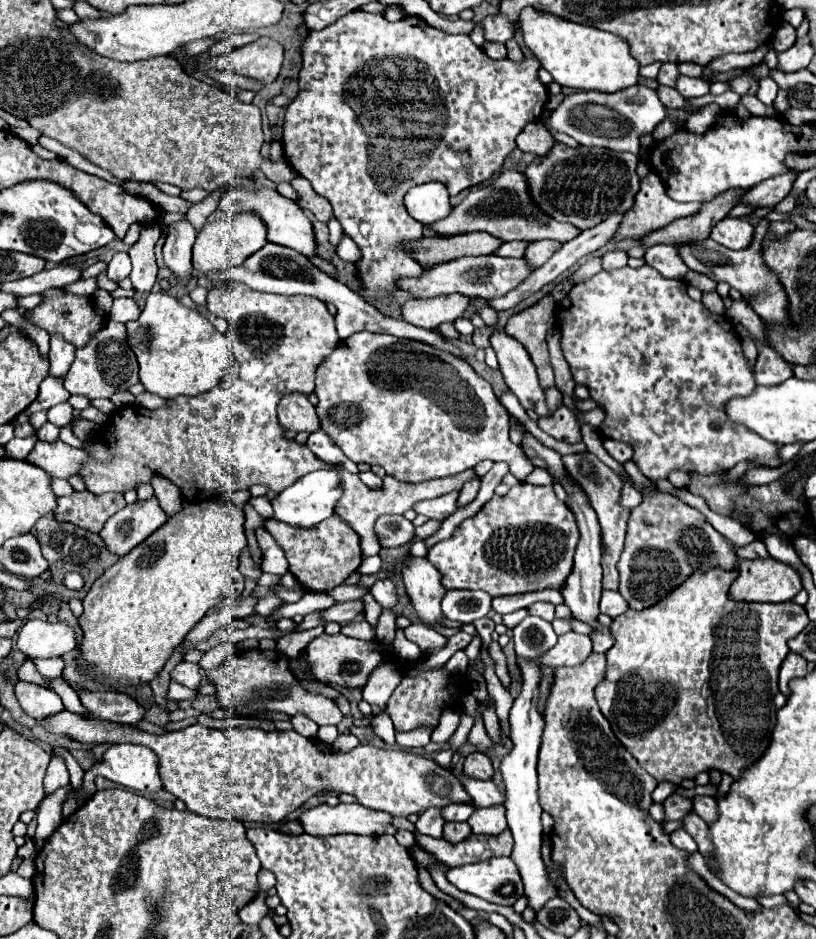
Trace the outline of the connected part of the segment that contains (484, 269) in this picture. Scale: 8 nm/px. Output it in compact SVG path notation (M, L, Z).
M495 254L489 256L469 256L469 258L455 258L437 266L427 268L425 272L421 272L415 278L403 278L397 280L397 288L401 288L403 292L409 292L413 298L435 298L435 296L447 296L447 294L461 294L469 300L473 298L499 298L505 296L507 292L511 292L511 288L517 288L519 282L523 282L533 270L525 264L523 258L515 258L515 260L507 260L507 258L499 258Z

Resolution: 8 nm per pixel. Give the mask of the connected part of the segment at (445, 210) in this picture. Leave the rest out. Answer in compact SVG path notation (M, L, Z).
M427 182L411 188L405 196L405 206L411 218L421 222L423 226L441 220L453 210L449 202L449 192L441 182Z

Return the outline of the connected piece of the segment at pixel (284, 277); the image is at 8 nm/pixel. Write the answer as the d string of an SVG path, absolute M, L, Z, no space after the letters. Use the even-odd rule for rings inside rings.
M267 242L259 252L255 252L255 256L249 256L243 266L233 268L231 272L215 272L215 280L235 280L235 282L243 282L253 290L261 290L261 292L273 292L273 294L303 294L303 296L313 296L319 298L323 302L331 302L337 308L335 314L335 326L337 326L337 334L341 340L349 338L355 332L367 330L367 332L381 332L381 334L391 334L397 338L407 338L407 340L419 340L423 344L429 344L433 348L445 350L449 354L453 354L455 358L465 360L465 354L461 352L461 348L457 348L455 344L451 344L447 338L443 338L437 330L425 330L425 328L417 328L413 324L407 324L405 320L395 320L395 318L387 318L383 316L377 308L373 308L371 304L367 304L359 294L355 294L353 290L349 290L345 284L341 284L339 280L327 276L325 272L321 272L319 268L315 268L305 256L301 256L299 252L285 248L285 246L277 246Z

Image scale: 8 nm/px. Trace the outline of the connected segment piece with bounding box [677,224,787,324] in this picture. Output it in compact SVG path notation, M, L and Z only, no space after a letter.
M757 224L757 230L755 230L757 242L753 242L753 246L739 250L739 252L723 248L721 244L715 244L711 238L679 244L677 252L691 270L707 274L715 282L727 282L731 288L737 288L747 298L747 302L751 302L753 310L761 318L765 318L769 324L787 324L787 300L785 300L783 286L779 284L777 276L767 270L767 266L763 264L763 256L761 256L761 240L767 228L769 224Z

